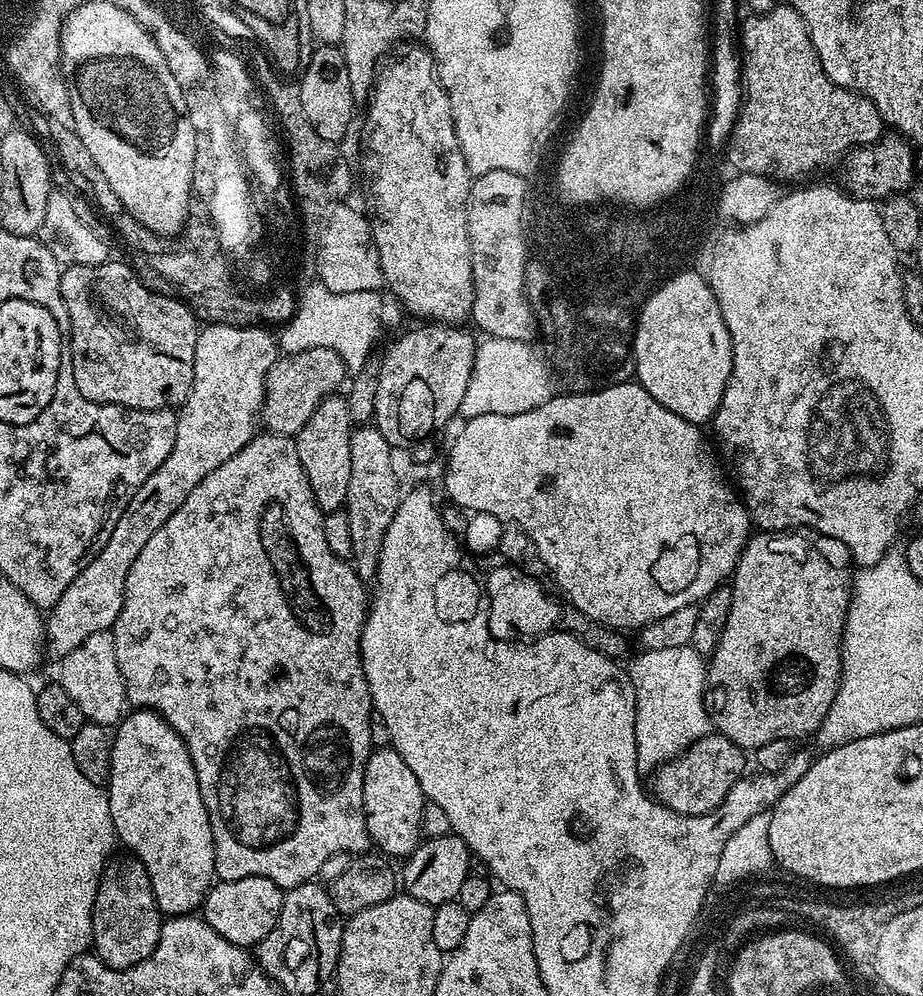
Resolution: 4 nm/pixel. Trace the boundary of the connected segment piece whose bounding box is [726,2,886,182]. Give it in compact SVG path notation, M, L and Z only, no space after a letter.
M780 2L777 3L775 8L771 8L768 12L758 12L749 15L749 17L749 20L746 21L745 24L743 21L738 28L738 44L742 49L743 96L742 103L739 107L739 115L736 117L726 147L728 160L736 167L735 171L737 173L753 172L756 175L768 176L772 180L789 182L788 180L796 180L799 176L808 176L811 172L816 172L819 168L824 168L827 164L834 163L840 155L839 160L845 154L852 152L853 149L862 148L865 145L873 145L879 140L886 128L884 119L878 114L878 110L865 96L860 95L859 92L851 92L848 88L838 86L828 77L826 70L822 70L822 62L810 42L810 34L806 30L806 22L802 22L798 10L794 10L786 2Z

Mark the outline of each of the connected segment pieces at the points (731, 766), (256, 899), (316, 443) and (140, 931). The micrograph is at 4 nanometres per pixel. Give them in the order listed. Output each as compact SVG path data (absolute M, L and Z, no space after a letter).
M719 734L703 736L684 749L679 756L667 760L656 769L655 799L683 816L704 816L707 812L713 812L745 775L744 756L745 749L730 742L730 738Z
M251 876L241 880L220 880L213 883L202 905L202 918L231 944L255 946L278 922L284 892L270 878Z
M333 394L310 414L310 422L294 437L298 446L298 458L302 458L302 470L310 482L310 490L321 512L338 512L345 507L350 486L350 438L354 423L345 397Z
M113 855L104 868L103 874L100 875L100 885L96 891L94 910L92 911L91 947L94 949L95 956L107 968L117 970L138 966L142 962L146 962L146 958L150 958L150 954L154 954L154 950L158 946L162 923L162 913L156 905L156 899L150 886L150 878L146 874L142 862L134 855L123 855Z

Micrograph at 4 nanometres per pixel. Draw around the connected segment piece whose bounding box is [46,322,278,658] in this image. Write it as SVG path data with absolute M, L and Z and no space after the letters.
M231 322L201 327L194 350L194 382L186 402L176 417L174 450L166 454L166 462L138 486L134 498L122 510L106 546L66 586L66 594L46 616L47 655L63 658L92 634L111 629L122 610L126 574L134 566L134 558L142 554L142 546L186 502L186 494L222 462L234 458L246 442L258 432L260 408L264 405L264 378L278 359L278 340L264 326L241 326Z

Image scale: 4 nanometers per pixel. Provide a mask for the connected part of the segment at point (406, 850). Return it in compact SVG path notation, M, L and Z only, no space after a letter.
M391 746L369 751L368 761L364 763L362 806L369 841L375 847L377 844L385 857L407 858L421 843L425 803L426 797L422 786L418 786L418 778L414 778L414 770L402 762Z

